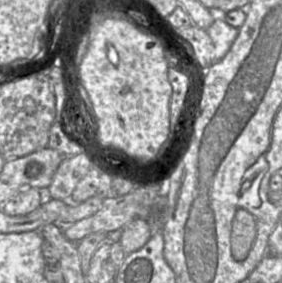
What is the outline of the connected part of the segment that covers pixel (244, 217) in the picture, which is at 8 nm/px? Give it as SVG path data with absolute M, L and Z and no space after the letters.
M238 209L232 222L231 251L235 260L243 261L256 238L254 216L245 209Z

